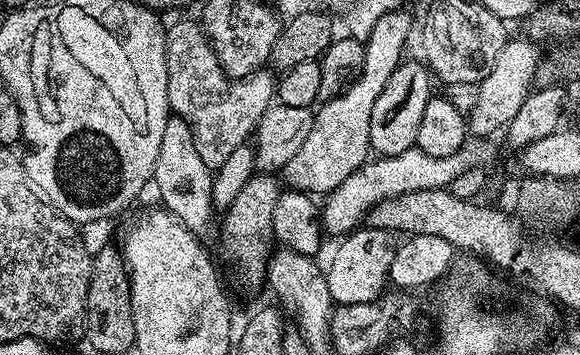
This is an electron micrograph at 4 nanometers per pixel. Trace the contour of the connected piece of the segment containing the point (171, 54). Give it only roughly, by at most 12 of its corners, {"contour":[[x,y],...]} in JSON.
{"contour":[[202,23],[167,28],[167,97],[218,170],[277,96],[231,80]]}

